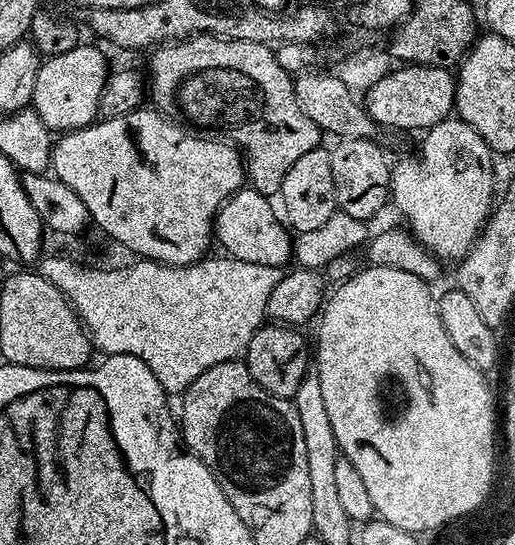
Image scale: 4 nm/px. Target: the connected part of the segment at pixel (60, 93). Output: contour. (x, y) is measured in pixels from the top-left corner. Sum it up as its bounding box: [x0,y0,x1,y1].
[34,46,107,134]

